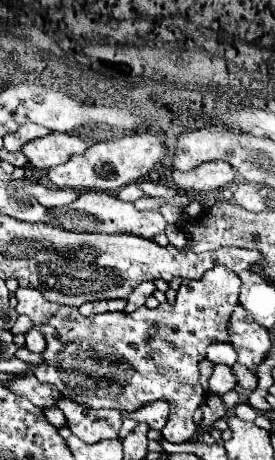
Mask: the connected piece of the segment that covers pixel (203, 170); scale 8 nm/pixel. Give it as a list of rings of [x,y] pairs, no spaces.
[[[209,161],[189,173],[173,171],[173,181],[185,191],[217,191],[235,181],[235,169],[225,161]]]

